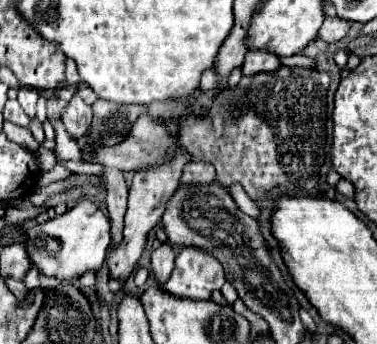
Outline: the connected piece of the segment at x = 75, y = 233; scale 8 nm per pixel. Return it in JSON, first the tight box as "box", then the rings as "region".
{"box":[25,199,111,281],"region":[[[81,199],[75,207],[71,207],[63,215],[57,215],[47,223],[29,227],[25,245],[29,249],[33,265],[39,267],[39,271],[43,271],[45,275],[53,275],[61,281],[73,281],[85,271],[101,269],[109,243],[111,243],[109,219],[101,213],[101,209],[93,201]]]}

